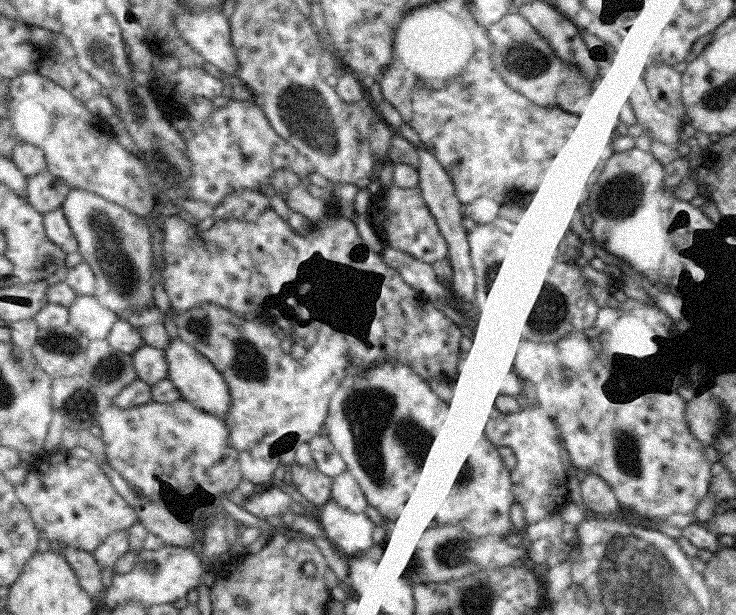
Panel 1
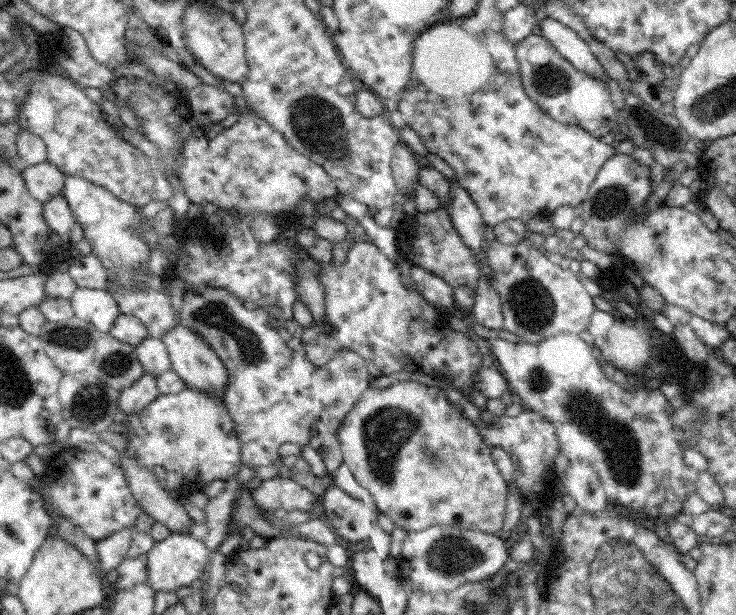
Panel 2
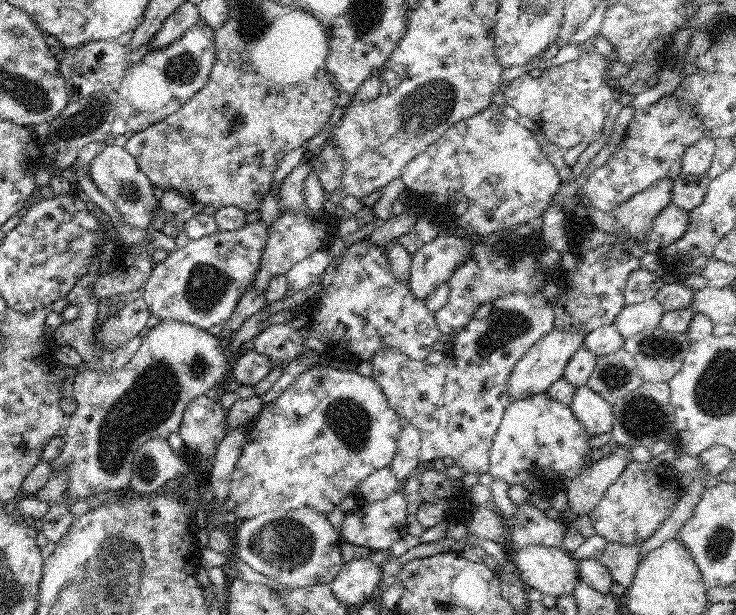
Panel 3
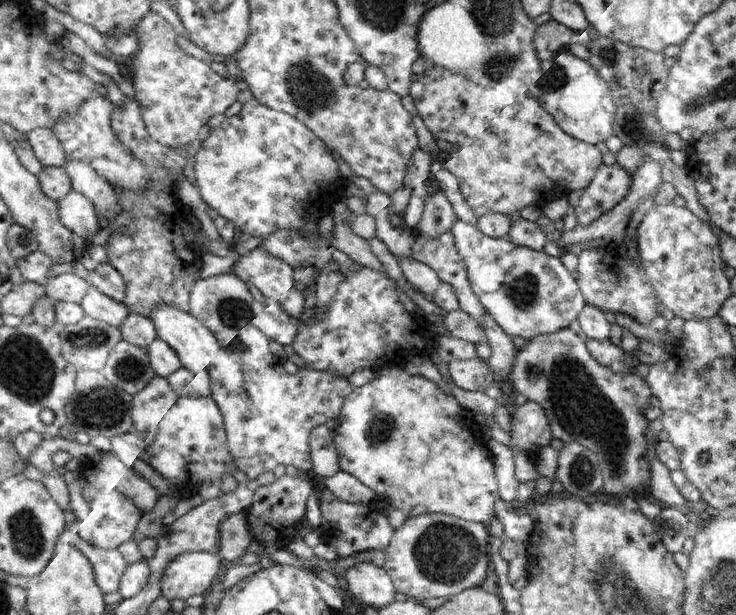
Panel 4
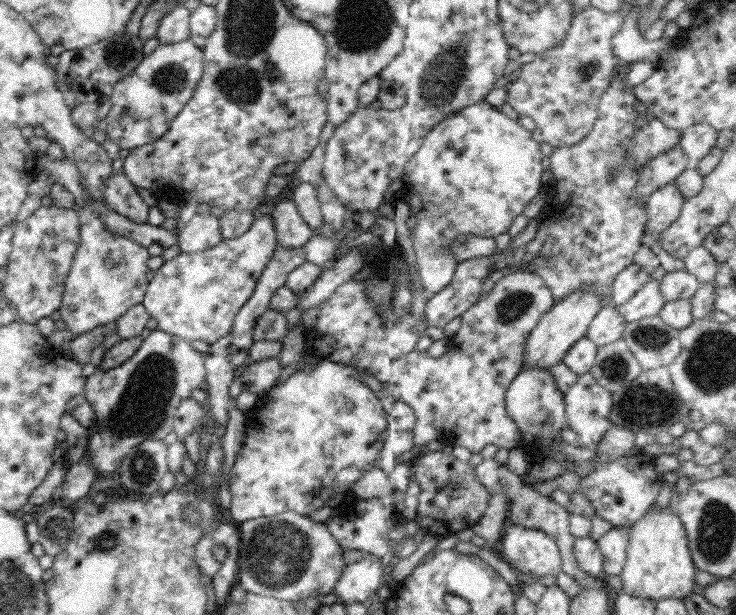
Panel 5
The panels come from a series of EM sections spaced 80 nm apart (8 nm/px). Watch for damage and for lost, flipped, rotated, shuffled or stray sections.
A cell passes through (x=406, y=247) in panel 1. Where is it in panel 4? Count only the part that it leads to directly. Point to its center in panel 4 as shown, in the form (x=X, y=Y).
(x=439, y=254)

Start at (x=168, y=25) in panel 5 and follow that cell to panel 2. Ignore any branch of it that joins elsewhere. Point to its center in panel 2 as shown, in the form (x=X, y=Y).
(x=564, y=41)

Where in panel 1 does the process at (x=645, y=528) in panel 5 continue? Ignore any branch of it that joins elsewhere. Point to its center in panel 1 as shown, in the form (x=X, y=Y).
(x=47, y=596)

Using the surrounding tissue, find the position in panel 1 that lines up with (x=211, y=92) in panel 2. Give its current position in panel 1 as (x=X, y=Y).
(x=198, y=75)

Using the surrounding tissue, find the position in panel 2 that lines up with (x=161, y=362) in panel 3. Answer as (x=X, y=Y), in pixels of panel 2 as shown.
(x=578, y=374)

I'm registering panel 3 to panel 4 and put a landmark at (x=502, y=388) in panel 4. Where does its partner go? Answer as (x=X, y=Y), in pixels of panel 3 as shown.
(x=224, y=379)

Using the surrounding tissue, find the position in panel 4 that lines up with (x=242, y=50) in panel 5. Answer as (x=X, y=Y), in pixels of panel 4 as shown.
(x=502, y=31)

